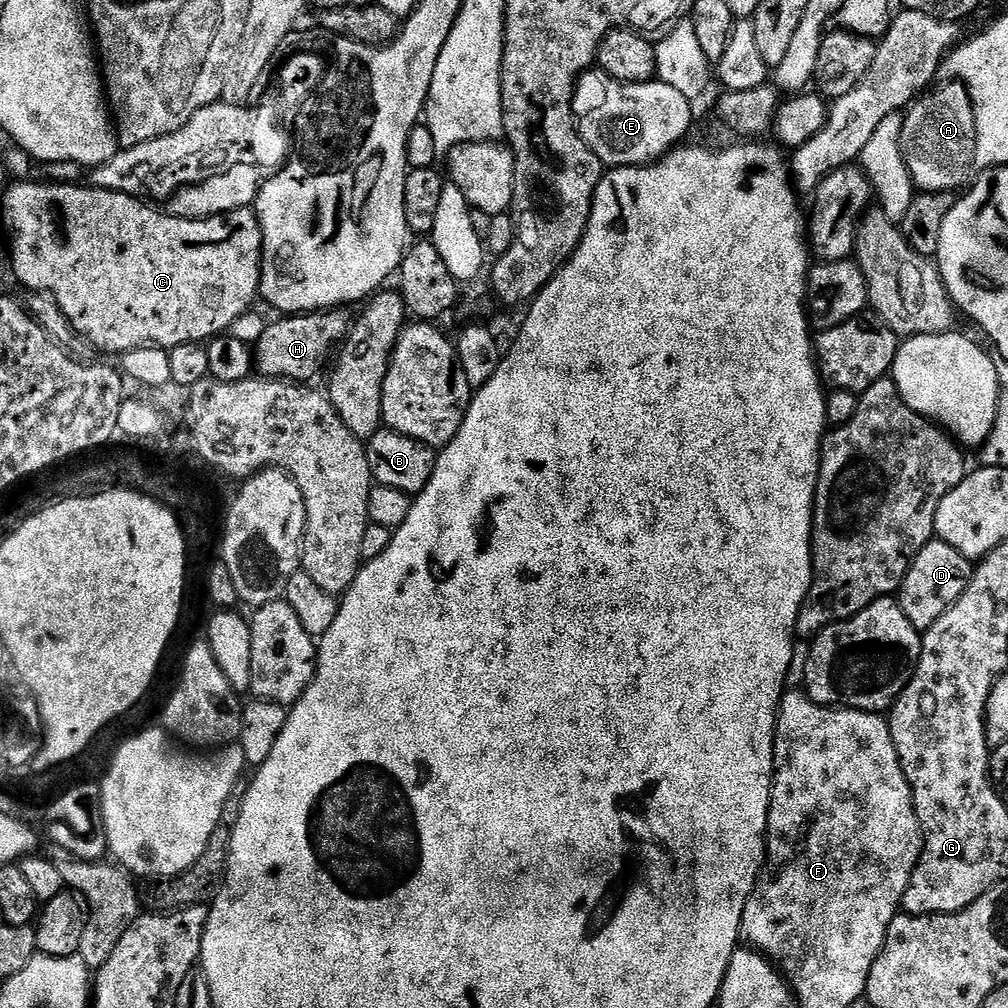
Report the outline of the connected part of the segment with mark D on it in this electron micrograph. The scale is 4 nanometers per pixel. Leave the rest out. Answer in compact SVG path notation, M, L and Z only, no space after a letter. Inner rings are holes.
M934 538L914 558L910 570L906 570L906 578L902 582L898 593L900 608L910 618L913 628L927 630L962 598L966 586L970 582L974 571L973 561L965 558L954 546L950 546L945 540Z

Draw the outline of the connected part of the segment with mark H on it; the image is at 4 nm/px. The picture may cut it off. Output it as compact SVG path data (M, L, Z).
M329 308L323 312L309 312L307 314L284 314L273 322L265 323L262 338L258 338L254 345L254 368L261 377L270 380L291 380L294 384L307 385L324 368L324 359L328 352L335 353L338 345L348 337L348 330L354 320L347 316L344 308Z

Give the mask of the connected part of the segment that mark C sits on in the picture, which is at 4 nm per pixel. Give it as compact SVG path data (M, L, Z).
M29 178L12 185L4 192L4 228L12 243L12 272L25 284L32 294L47 294L55 300L77 337L85 336L100 352L123 354L135 348L155 346L173 348L183 344L207 342L213 336L227 333L232 323L249 311L258 300L260 291L260 263L264 261L264 235L260 229L260 219L248 206L236 206L225 211L222 216L206 216L203 220L187 220L169 216L167 212L145 202L143 199L127 196L121 192L111 192L80 184L35 184Z

